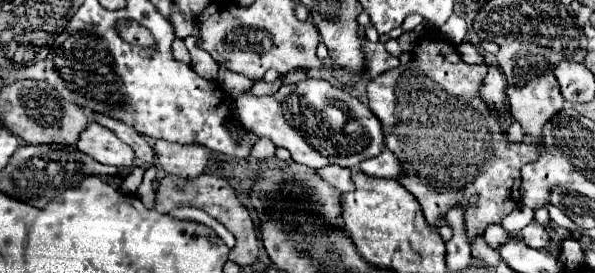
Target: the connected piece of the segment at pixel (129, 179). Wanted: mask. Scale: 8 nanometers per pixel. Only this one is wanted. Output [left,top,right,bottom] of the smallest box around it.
[120,167,144,195]

